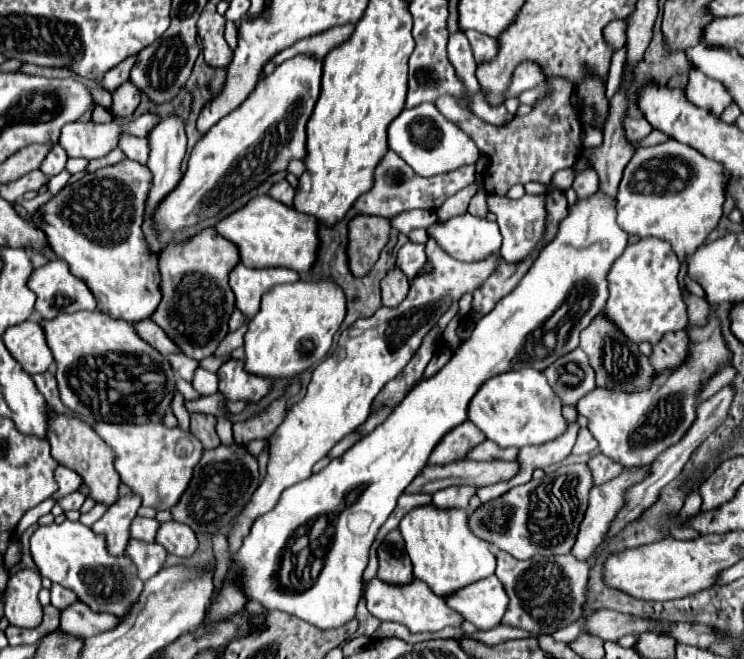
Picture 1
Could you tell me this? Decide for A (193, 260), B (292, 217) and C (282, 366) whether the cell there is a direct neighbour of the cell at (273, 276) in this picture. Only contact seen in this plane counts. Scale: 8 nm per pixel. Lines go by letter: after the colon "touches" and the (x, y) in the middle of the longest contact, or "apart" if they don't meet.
A: touches (229, 284)
B: touches (269, 265)
C: touches (267, 292)

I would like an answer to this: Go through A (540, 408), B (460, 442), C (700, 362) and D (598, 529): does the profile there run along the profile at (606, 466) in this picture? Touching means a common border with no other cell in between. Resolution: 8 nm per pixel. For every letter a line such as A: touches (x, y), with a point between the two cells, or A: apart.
A: apart
B: apart
C: touches (611, 459)
D: touches (609, 480)

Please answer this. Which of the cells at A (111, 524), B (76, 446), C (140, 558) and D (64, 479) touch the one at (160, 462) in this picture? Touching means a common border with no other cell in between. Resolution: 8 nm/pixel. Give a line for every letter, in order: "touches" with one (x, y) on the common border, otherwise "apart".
A: touches (136, 494)
B: touches (111, 449)
C: apart
D: apart

